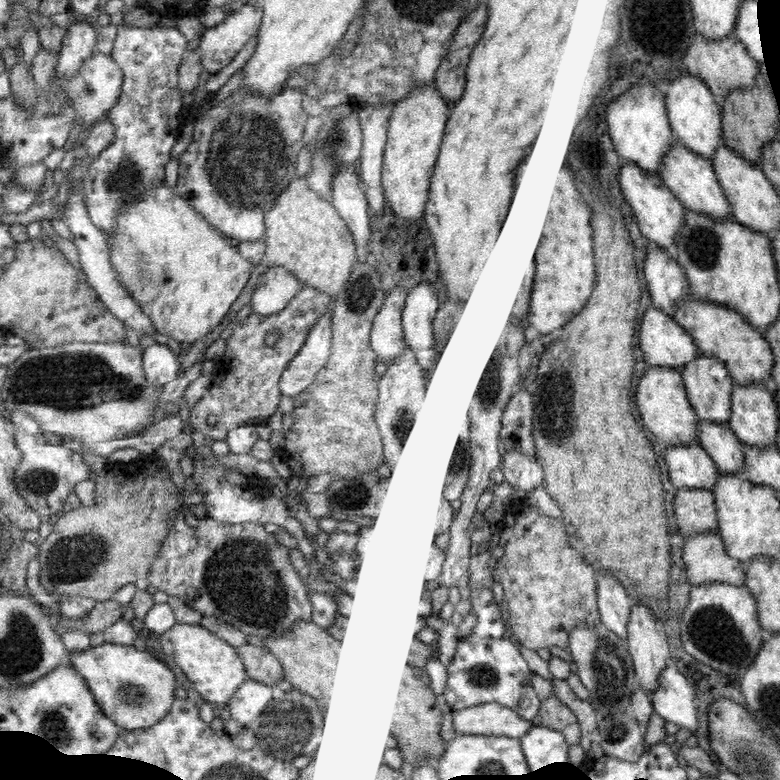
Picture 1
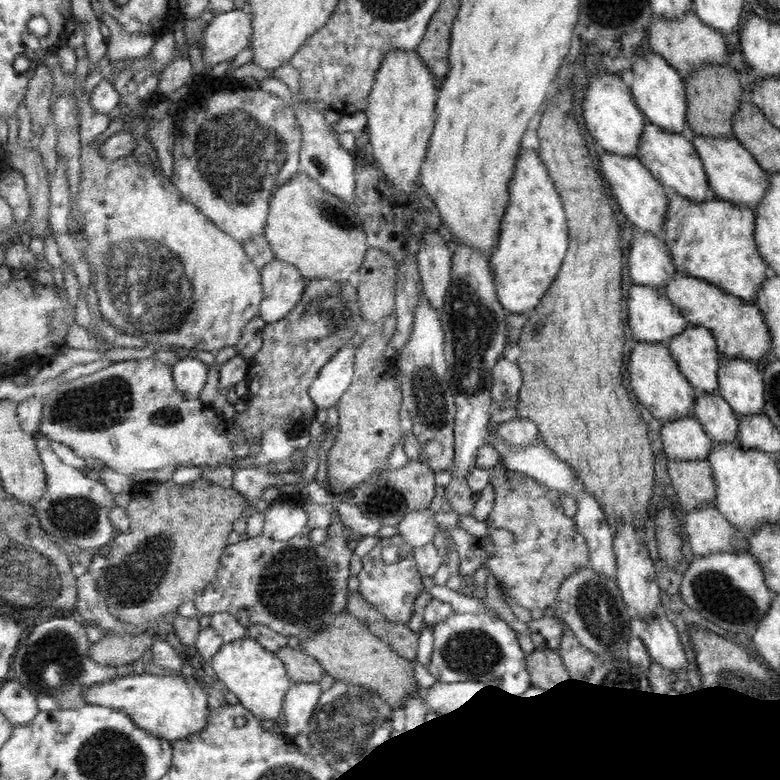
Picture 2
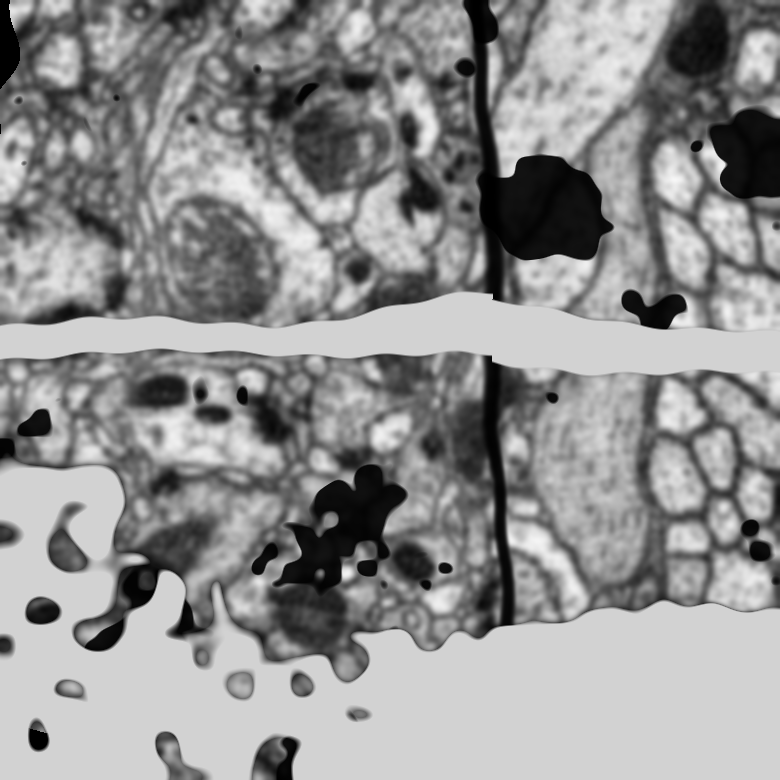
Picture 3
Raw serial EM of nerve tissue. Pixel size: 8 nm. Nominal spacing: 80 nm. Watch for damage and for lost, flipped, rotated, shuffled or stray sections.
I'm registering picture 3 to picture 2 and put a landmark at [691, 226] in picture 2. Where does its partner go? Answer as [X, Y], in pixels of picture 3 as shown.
[728, 282]

